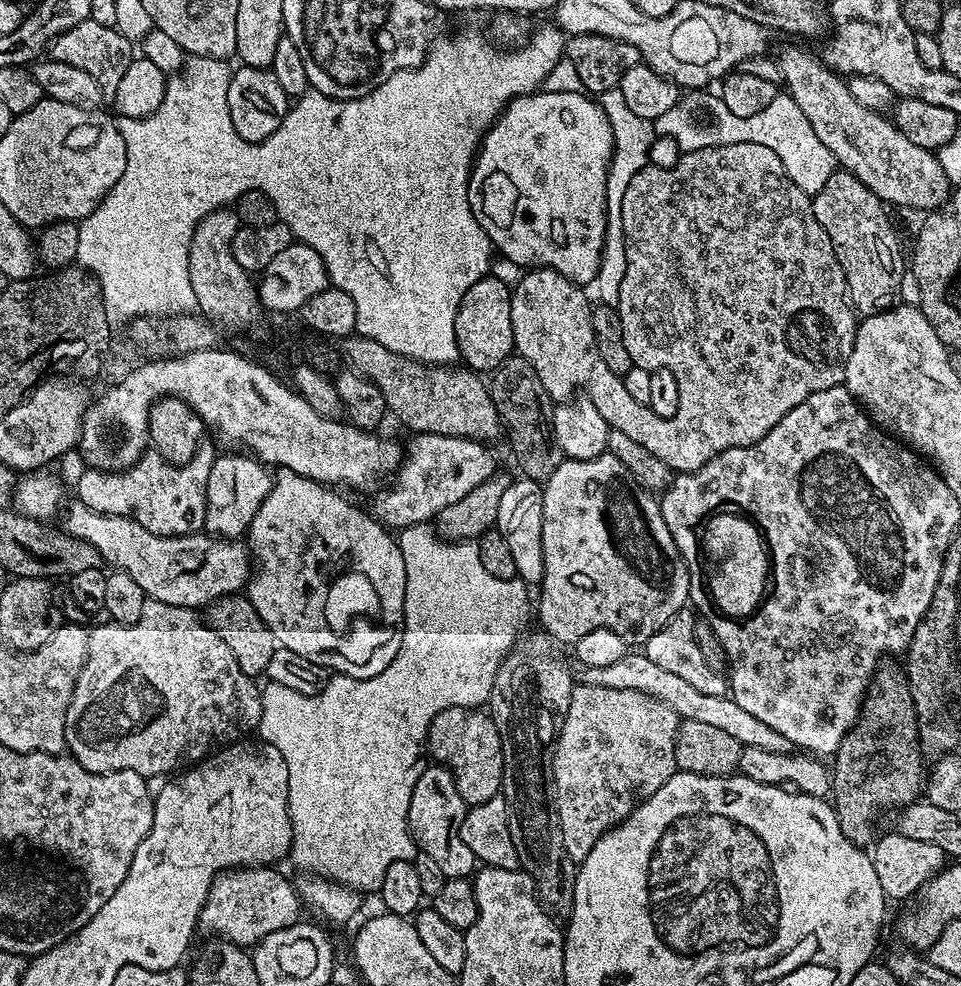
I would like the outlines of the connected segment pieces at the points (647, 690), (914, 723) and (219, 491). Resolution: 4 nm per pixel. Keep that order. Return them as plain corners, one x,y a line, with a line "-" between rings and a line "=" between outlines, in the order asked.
626,654
621,660
614,662
614,666
584,668
582,674
584,674
582,676
583,683
586,684
610,686
614,690
638,690
650,698
658,698
658,702
670,706
670,710
674,710
681,720
706,722
710,726
718,726
720,729
726,730
726,734
738,738
740,745
745,748
762,746
762,750
789,751
789,740
782,734
778,734
778,730
770,730
770,726
766,726
766,722
761,722
748,711
742,710
742,706
738,706
738,702
734,702
731,695
714,697
702,694
681,676
665,670
655,662
650,662
650,658
646,654
640,654
640,656
=
881,663
876,671
872,673
871,680
868,681
868,690
864,694
864,701
860,704
860,713
854,722
854,726
846,734
846,738
842,738
842,742
838,746
838,750
834,753
834,760
836,760
836,768
834,764
834,775
832,776
832,788
834,789
834,796
836,792
836,800
834,799
834,807
836,809
836,817
842,826
842,830
854,843
861,846
868,846
873,843
876,832
876,818
880,812
880,808
888,808
890,806
907,806
917,801
917,798
922,792
922,772
920,776
920,762
922,762
922,755
919,744
919,722
918,715
915,714
914,700
910,694
910,686
907,682
907,674
905,669
898,663
887,664
=
251,454
236,455
240,456
217,455
214,466
210,470
210,478
206,486
204,528
213,537
243,537
252,524
254,514
258,514
262,502
268,497
268,492
272,489
273,477
261,461

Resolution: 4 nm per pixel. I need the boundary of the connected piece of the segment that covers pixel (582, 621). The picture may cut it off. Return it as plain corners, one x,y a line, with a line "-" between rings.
610,454
590,458
589,460
569,460
565,458
550,474
548,480
543,481
544,501
542,502
542,554
544,555
544,579
539,585
540,588
540,624
556,640
568,646
574,646
582,638
582,634
590,634
590,630
599,628
609,628
614,630
629,645
640,644
647,645
648,640
662,626
669,624
675,616
685,611
689,603
690,595
690,574
670,530
666,530
666,518
662,518
659,499
655,495
645,494
638,481

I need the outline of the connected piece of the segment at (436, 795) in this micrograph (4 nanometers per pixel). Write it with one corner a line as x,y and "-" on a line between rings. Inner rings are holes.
443,766
425,767
414,790
410,814
408,815
408,829
416,840
416,847
438,862
447,879
462,880
471,877
477,871
478,861
474,850
462,842
462,822
466,805
462,794
458,794
458,786
452,777
452,771

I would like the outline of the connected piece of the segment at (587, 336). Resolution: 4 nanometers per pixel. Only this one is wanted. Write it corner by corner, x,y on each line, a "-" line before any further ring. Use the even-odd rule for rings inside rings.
738,142
737,144
718,144
705,146
686,152
681,155
678,162
669,168
659,168
653,164
635,174
629,186
626,187
625,197
622,198
622,226
626,244
627,266
624,279
620,286
618,314
622,324
624,338
632,338
638,342
638,364
646,364
646,370
656,371
666,368
674,374
678,383
678,410
670,418
658,418
654,410
639,404
630,396
624,383
618,383
618,377
611,372
598,354
595,334
592,329
593,305
583,287
577,286
558,274
552,268
534,268
525,271
520,281
512,288
512,305
510,306
510,322
514,330
514,348
534,370
538,370
538,378
542,378
542,386
546,390
549,401
568,402
577,395
582,394
583,399
589,400
606,418
609,429
621,432
634,438
638,446
646,446
654,458
662,458
666,466
673,473
697,472
702,466
731,448
745,448
756,444
794,406
806,402
810,394
821,392
827,388
838,388
843,385
848,359
854,346
856,325
858,317
848,298
846,278
842,274
842,266
834,254
834,246
830,242
830,234
822,230
822,222
814,218
812,209
812,196
803,192
786,174
782,166
782,158
770,150
770,146
758,146
754,142

